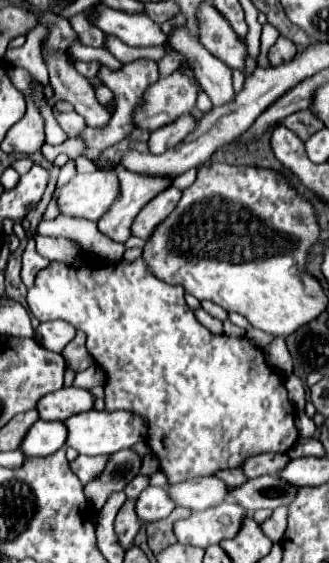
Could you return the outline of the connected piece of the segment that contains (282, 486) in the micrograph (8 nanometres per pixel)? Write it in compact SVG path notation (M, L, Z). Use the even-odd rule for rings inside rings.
M259 476L257 480L247 480L243 486L233 488L231 496L247 512L255 512L259 508L275 510L279 506L289 506L295 500L297 490L297 486L279 476Z

